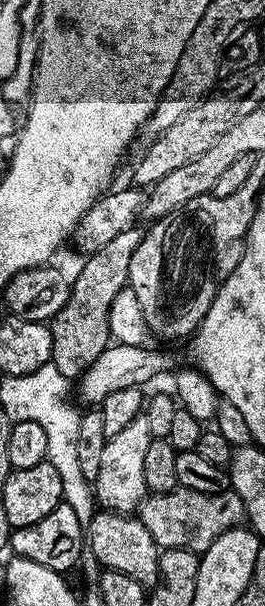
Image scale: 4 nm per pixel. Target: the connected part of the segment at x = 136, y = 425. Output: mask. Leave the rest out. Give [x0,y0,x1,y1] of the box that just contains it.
[92,415,152,513]

